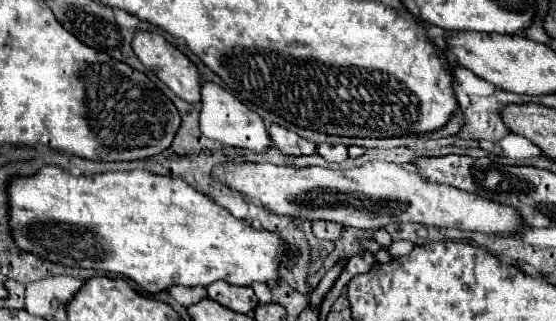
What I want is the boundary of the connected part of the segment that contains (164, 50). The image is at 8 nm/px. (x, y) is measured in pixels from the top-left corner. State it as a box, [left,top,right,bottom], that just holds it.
[132,31,200,103]

